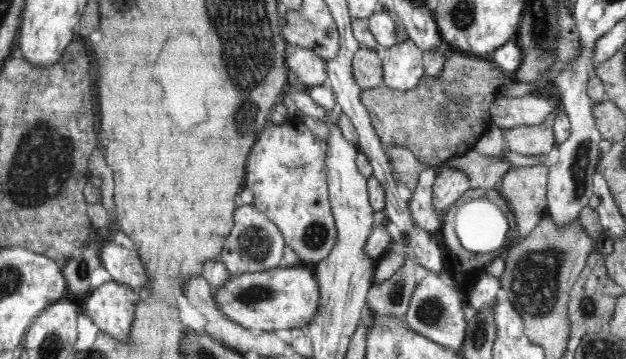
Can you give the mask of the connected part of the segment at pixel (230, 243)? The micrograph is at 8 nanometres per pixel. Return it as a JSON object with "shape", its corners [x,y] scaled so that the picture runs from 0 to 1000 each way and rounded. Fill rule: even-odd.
{"shape":[[[404,568],[380,571],[372,591],[372,632],[358,666],[353,730],[369,766],[404,760],[447,744],[455,669],[449,641]]]}

